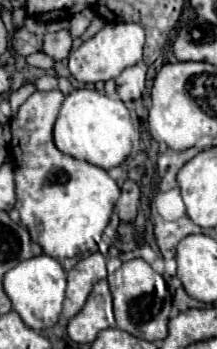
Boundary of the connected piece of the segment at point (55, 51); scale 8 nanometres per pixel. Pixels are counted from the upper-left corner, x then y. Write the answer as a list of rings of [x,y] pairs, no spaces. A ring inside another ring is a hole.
[[[60,29],[58,33],[46,33],[44,39],[44,53],[52,59],[66,59],[72,47],[72,37],[68,29]]]

